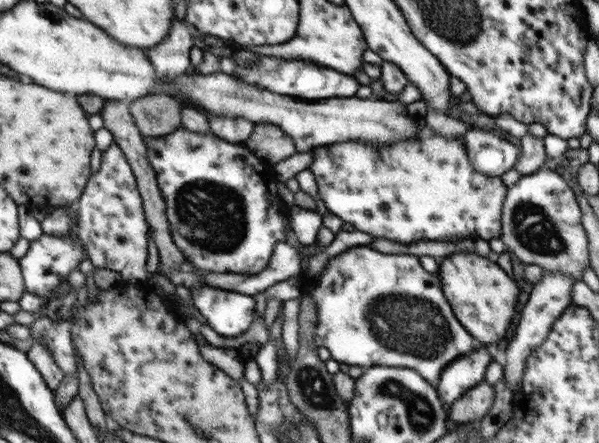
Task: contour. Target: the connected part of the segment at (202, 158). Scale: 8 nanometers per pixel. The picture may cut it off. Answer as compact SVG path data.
M181 126L174 132L171 132L170 136L166 136L166 138L170 138L170 142L176 144L176 148L182 148L182 150L190 150L190 148L196 150L196 148L204 146L206 140L214 140L214 137L216 137L216 152L156 152L156 154L162 154L162 156L166 158L166 160L162 160L162 162L154 162L154 158L149 156L148 152L149 160L152 160L152 162L149 163L157 174L157 183L161 190L160 194L162 194L164 204L166 204L166 220L168 220L170 234L172 234L174 244L181 250L185 259L194 264L194 267L200 271L206 271L206 273L235 273L244 275L258 274L268 267L274 247L276 247L278 243L286 241L286 219L288 219L288 209L277 191L278 178L275 174L275 168L270 162L257 157L252 151L248 150L244 144L230 144L230 142L218 138L218 136L215 136L210 131L207 134L200 134L199 132L190 132L190 130Z

